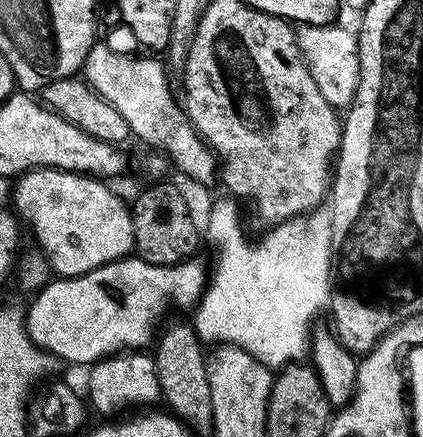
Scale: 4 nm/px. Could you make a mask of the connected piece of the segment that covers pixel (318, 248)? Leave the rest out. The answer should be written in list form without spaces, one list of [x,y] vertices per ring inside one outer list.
[[[221,195],[210,207],[208,217],[206,219],[206,227],[204,223],[204,233],[206,239],[216,247],[218,253],[216,255],[216,263],[213,267],[207,282],[207,286],[195,309],[193,310],[194,320],[192,320],[192,326],[196,331],[196,335],[199,336],[203,344],[209,345],[229,345],[242,348],[243,351],[250,353],[259,363],[262,363],[270,369],[279,369],[281,367],[288,366],[291,362],[297,362],[301,360],[306,353],[307,347],[310,343],[312,335],[312,328],[310,329],[310,323],[314,317],[328,305],[331,306],[330,293],[332,291],[332,281],[334,283],[334,266],[332,260],[332,243],[333,243],[333,221],[332,211],[329,206],[321,205],[307,215],[296,216],[293,219],[285,220],[283,223],[271,228],[259,243],[252,245],[240,245],[240,235],[237,232],[240,227],[240,211],[238,209],[239,202],[229,195]]]

